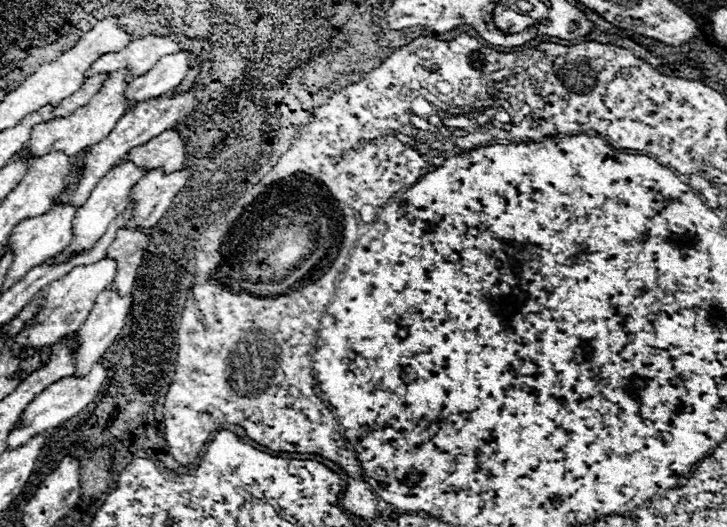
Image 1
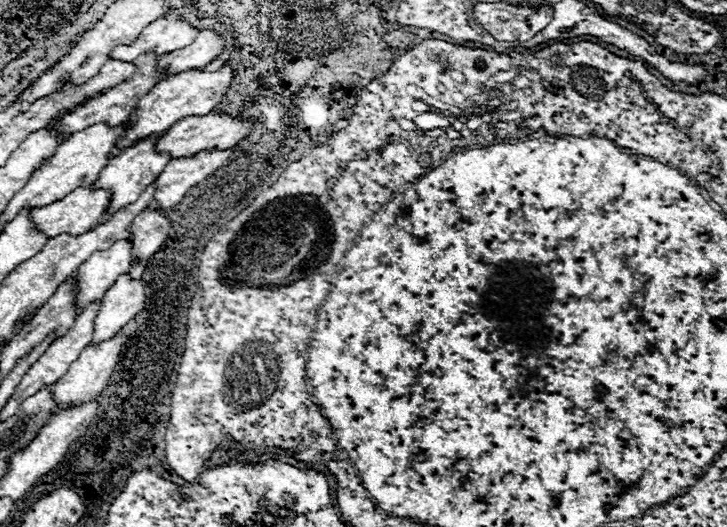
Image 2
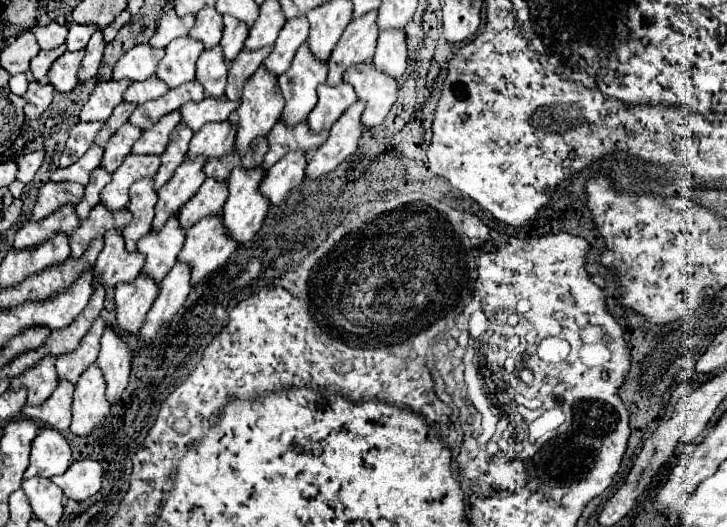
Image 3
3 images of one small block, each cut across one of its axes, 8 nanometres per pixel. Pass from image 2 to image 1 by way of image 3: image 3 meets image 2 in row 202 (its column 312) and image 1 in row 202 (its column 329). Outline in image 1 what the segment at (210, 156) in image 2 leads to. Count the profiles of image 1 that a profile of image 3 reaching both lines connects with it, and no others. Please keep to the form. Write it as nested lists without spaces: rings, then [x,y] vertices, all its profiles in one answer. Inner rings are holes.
[[[162,168],[150,170],[134,186],[132,200],[136,202],[130,226],[152,228],[166,214],[174,196],[186,186],[192,176],[192,168],[166,174]]]

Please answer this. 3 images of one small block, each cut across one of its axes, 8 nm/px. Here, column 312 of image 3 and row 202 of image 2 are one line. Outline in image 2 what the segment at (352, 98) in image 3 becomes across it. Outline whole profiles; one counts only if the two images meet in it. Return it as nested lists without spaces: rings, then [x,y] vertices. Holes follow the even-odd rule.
[[[154,136],[154,138],[146,138],[146,140],[140,140],[134,148],[128,148],[126,152],[122,152],[120,156],[116,156],[114,160],[110,160],[110,164],[100,172],[98,180],[92,184],[92,188],[108,188],[112,192],[112,198],[110,198],[110,204],[104,212],[104,218],[108,220],[112,214],[116,214],[120,208],[132,204],[138,200],[138,196],[144,192],[144,188],[148,184],[152,184],[156,180],[156,176],[162,172],[162,168],[170,162],[170,156],[166,154],[156,154],[154,152],[154,144],[160,136]]]

